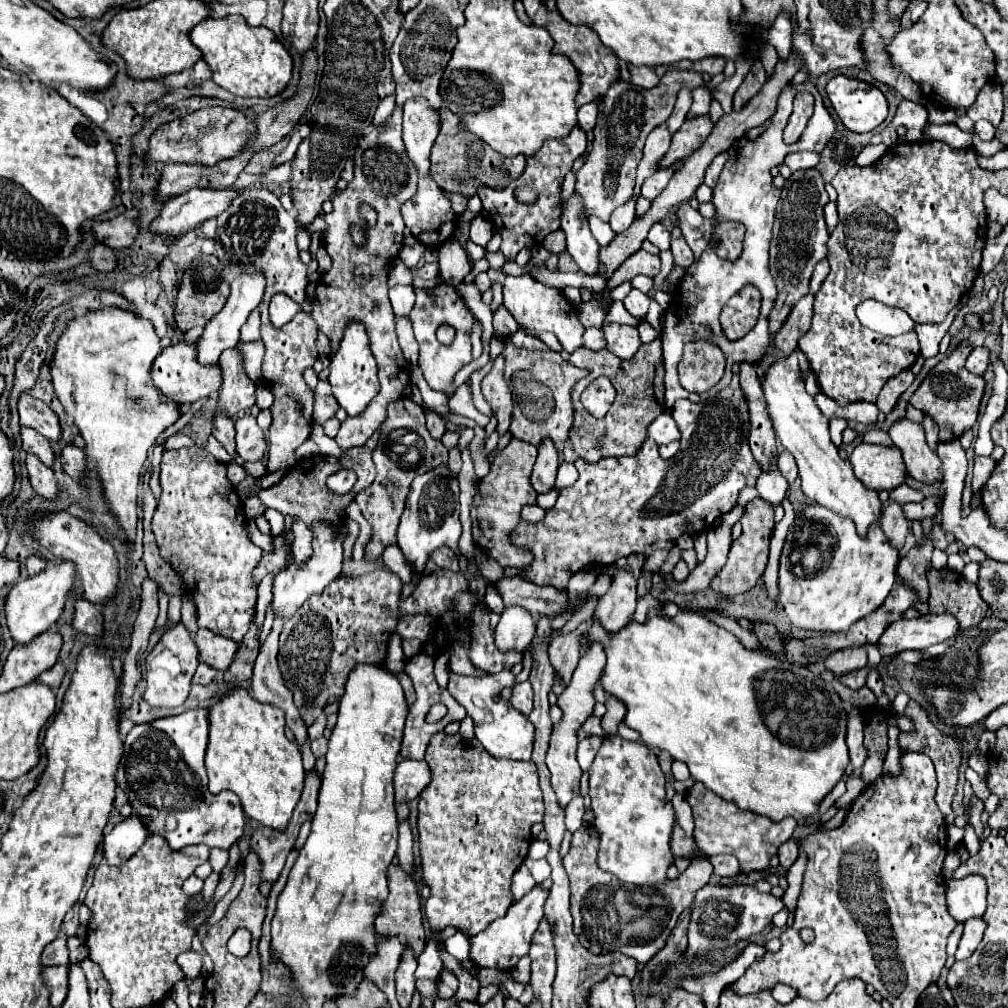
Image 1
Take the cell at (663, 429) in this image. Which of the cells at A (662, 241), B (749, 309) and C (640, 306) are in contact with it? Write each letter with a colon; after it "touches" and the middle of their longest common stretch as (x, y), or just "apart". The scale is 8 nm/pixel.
A: apart
B: apart
C: apart

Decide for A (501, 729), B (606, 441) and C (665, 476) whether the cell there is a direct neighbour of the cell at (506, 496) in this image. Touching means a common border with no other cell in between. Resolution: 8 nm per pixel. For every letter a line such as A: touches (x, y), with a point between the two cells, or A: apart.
A: apart
B: apart
C: touches (520, 547)

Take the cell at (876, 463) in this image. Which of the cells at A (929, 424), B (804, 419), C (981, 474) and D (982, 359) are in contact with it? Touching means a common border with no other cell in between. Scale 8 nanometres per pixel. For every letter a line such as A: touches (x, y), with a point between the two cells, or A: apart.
A: apart
B: touches (860, 478)
C: apart
D: apart

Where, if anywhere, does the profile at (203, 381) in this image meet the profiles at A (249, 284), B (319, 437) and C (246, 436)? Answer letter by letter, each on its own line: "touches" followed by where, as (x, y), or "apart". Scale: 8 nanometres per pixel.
A: touches (200, 362)
B: apart
C: apart

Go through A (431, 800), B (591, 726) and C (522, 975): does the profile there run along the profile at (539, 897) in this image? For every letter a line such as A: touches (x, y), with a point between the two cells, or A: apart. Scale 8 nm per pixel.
A: touches (493, 920)
B: apart
C: touches (517, 962)

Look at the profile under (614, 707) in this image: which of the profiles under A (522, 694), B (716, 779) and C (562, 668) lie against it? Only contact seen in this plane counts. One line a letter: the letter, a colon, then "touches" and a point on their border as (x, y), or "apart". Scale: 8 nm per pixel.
A: apart
B: touches (622, 703)
C: apart

